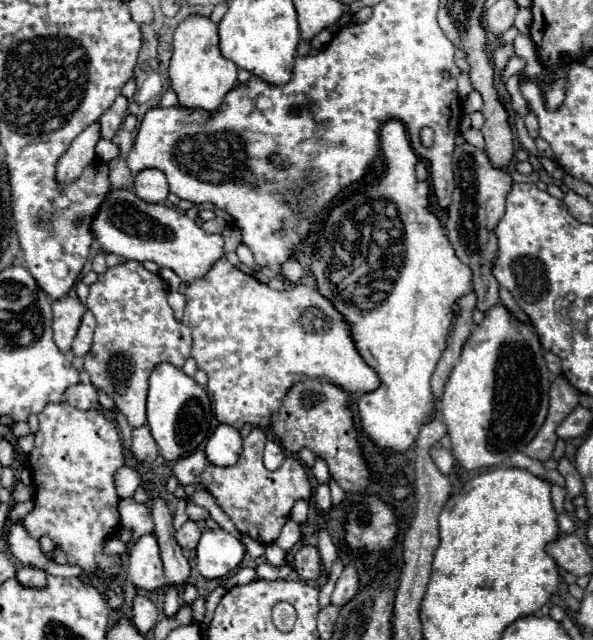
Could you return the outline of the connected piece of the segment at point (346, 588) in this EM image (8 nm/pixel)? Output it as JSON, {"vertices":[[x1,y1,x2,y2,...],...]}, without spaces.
{"vertices":[[348,565,348,567,344,567,344,573,340,575,340,579,336,583,330,603,342,607,356,595,356,591,358,591,358,571,356,571,356,567]]}

